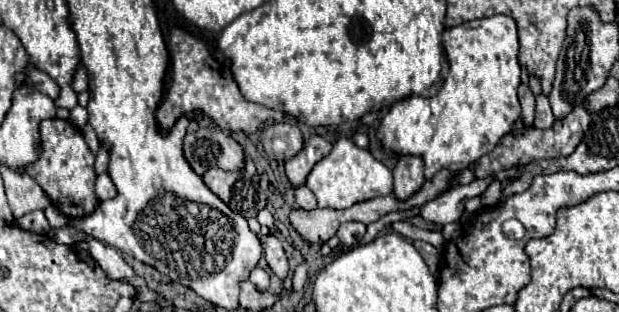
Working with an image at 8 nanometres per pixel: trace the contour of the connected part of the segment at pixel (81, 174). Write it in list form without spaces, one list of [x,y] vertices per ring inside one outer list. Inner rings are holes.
[[[43,119],[39,125],[39,157],[35,163],[25,167],[25,173],[31,175],[41,189],[49,195],[51,203],[59,207],[59,211],[67,217],[83,217],[95,211],[99,205],[95,197],[95,171],[93,161],[95,155],[89,151],[81,131],[69,121],[61,119]]]

